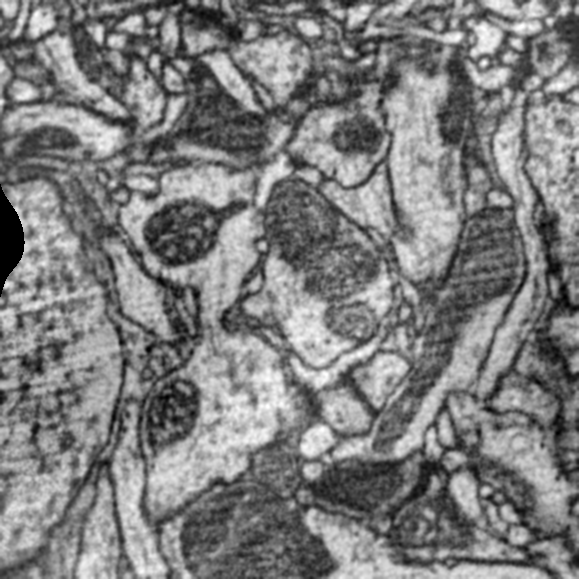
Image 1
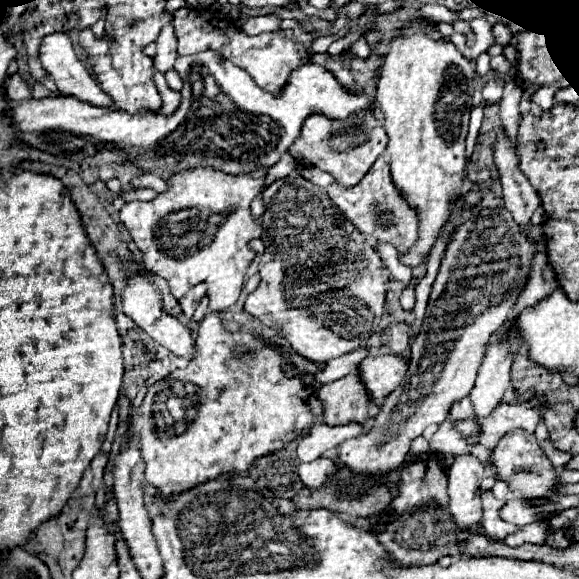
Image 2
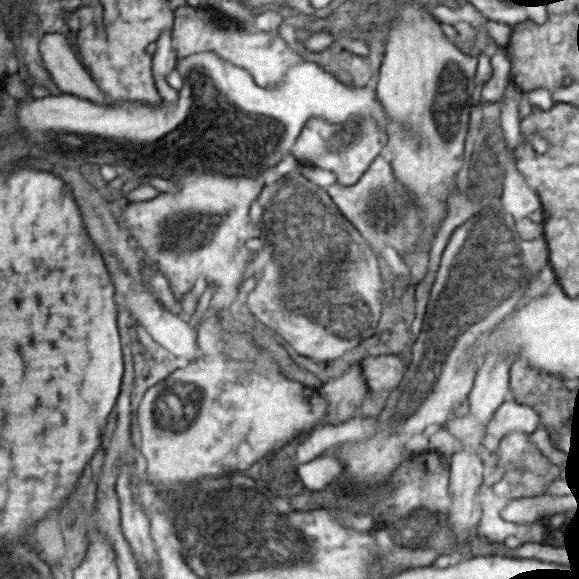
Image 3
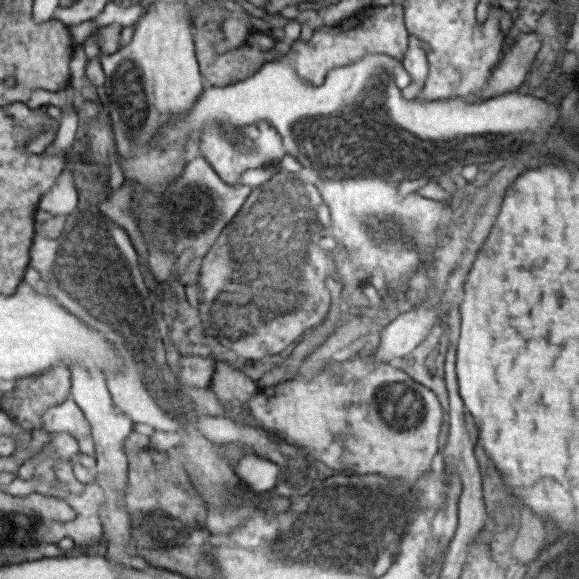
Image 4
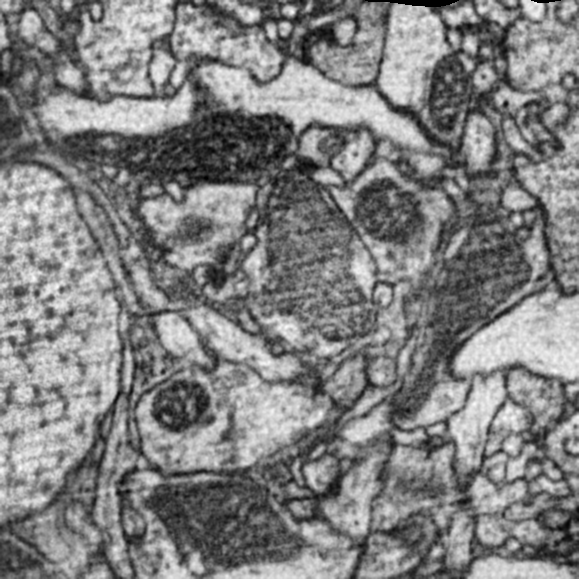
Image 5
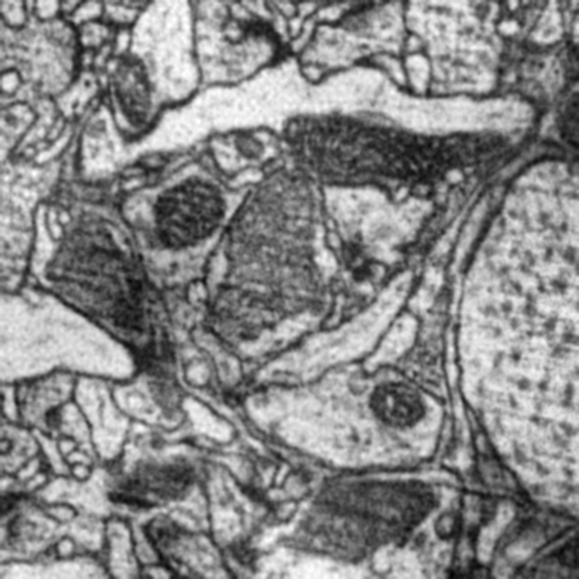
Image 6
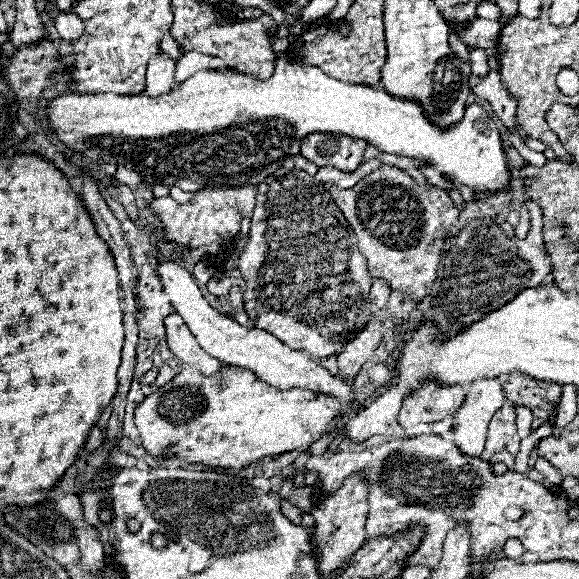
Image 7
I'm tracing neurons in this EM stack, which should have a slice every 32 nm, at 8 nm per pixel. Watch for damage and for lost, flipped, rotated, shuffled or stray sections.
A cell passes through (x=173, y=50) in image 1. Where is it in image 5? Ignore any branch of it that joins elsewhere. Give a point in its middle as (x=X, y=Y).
(x=162, y=66)

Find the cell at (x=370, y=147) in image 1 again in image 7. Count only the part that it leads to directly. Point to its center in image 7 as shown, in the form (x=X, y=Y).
(x=326, y=150)

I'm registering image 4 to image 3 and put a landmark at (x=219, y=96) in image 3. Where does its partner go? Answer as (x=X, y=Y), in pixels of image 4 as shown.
(x=359, y=96)

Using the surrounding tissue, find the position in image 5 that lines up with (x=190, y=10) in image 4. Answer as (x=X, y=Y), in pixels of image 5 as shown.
(x=388, y=10)

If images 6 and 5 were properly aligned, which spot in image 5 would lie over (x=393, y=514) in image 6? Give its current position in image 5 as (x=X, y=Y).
(x=185, y=514)

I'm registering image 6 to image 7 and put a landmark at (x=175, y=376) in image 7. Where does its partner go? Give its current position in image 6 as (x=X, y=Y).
(x=403, y=376)

